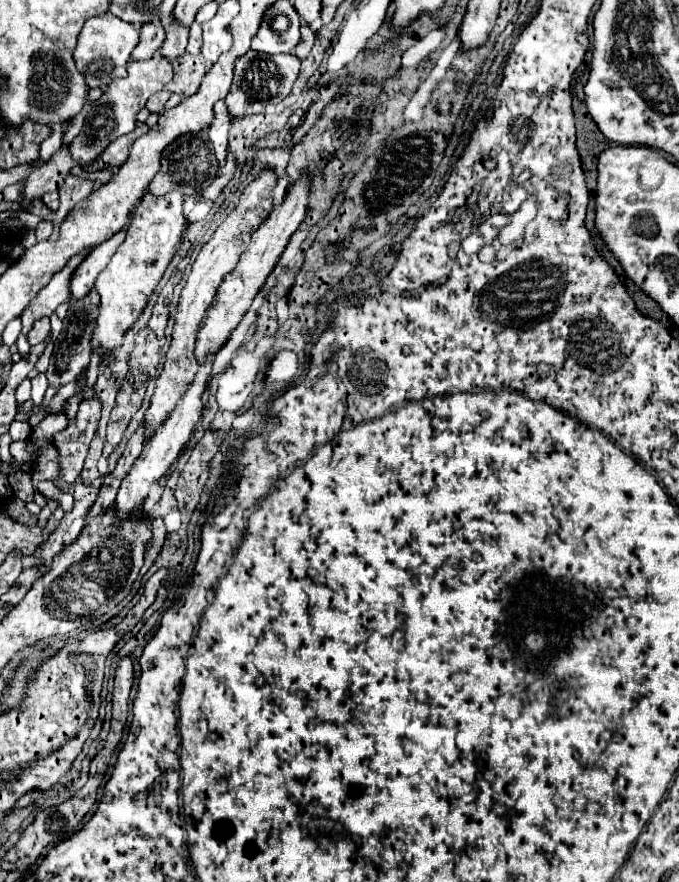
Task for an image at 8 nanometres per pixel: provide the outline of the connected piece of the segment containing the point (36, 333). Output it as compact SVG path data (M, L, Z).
M40 318L38 322L34 322L32 330L28 332L28 344L34 346L34 344L40 344L50 332L50 320L48 318Z

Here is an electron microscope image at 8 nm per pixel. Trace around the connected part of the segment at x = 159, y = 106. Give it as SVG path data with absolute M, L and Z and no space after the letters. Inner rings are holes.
M160 90L158 94L154 94L154 96L150 96L150 98L148 98L146 108L148 108L150 112L162 114L162 112L164 112L164 104L166 104L166 100L170 98L170 94L172 94L172 92L168 92L168 90Z

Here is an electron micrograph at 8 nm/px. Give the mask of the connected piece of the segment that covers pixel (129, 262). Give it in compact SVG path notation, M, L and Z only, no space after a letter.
M168 192L160 198L146 194L138 204L136 216L128 228L126 240L118 246L108 266L98 274L96 290L102 296L100 314L92 338L92 348L102 346L102 350L112 350L120 346L124 332L138 320L142 308L146 306L152 290L162 278L168 262L182 244L184 234L184 216L182 216L182 194Z

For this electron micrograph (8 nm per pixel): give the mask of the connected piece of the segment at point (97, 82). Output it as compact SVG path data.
M106 12L88 18L78 34L78 44L74 50L74 62L78 66L78 72L82 72L82 76L86 78L88 88L108 86L114 78L124 78L126 62L130 60L130 54L136 44L138 44L138 30L132 24L116 18L114 14Z

